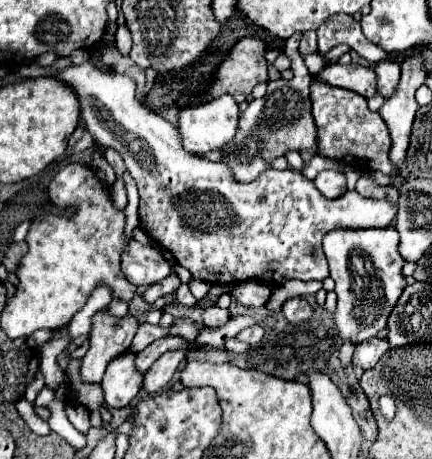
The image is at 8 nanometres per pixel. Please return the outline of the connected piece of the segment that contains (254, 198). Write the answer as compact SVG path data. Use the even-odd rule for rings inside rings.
M84 62L80 66L68 66L60 74L60 80L70 84L80 98L82 120L94 134L98 146L112 146L120 152L126 170L136 180L140 190L140 220L148 236L170 250L174 260L188 268L194 278L208 284L238 284L246 280L258 280L276 288L284 280L324 280L328 276L326 256L322 252L322 238L336 228L386 228L396 216L396 206L386 200L362 198L356 190L346 192L340 198L328 200L318 192L312 180L296 170L266 170L258 180L242 184L234 180L230 168L220 162L212 162L182 148L182 138L174 124L162 116L148 112L148 108L134 96L136 84L132 78L116 72L106 72Z

